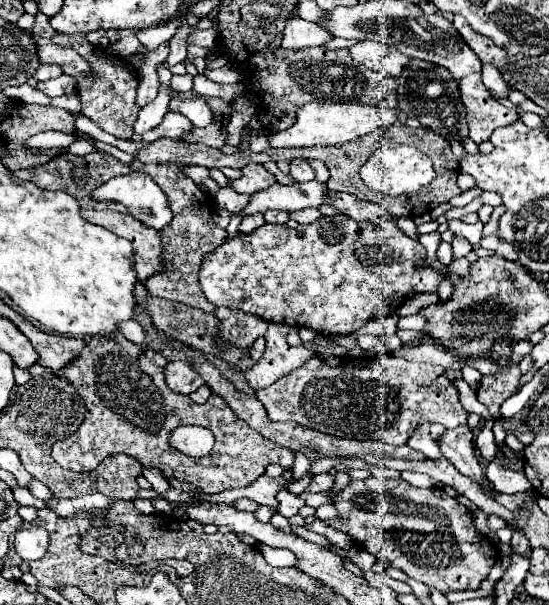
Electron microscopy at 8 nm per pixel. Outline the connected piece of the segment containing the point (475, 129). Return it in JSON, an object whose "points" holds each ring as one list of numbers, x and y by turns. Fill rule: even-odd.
{"points":[[481,74,465,76,465,80,459,82,459,94,467,112,465,120,469,126,469,138,475,144,489,140,493,130,519,120,517,112,505,108,487,92,487,88,481,82]]}

